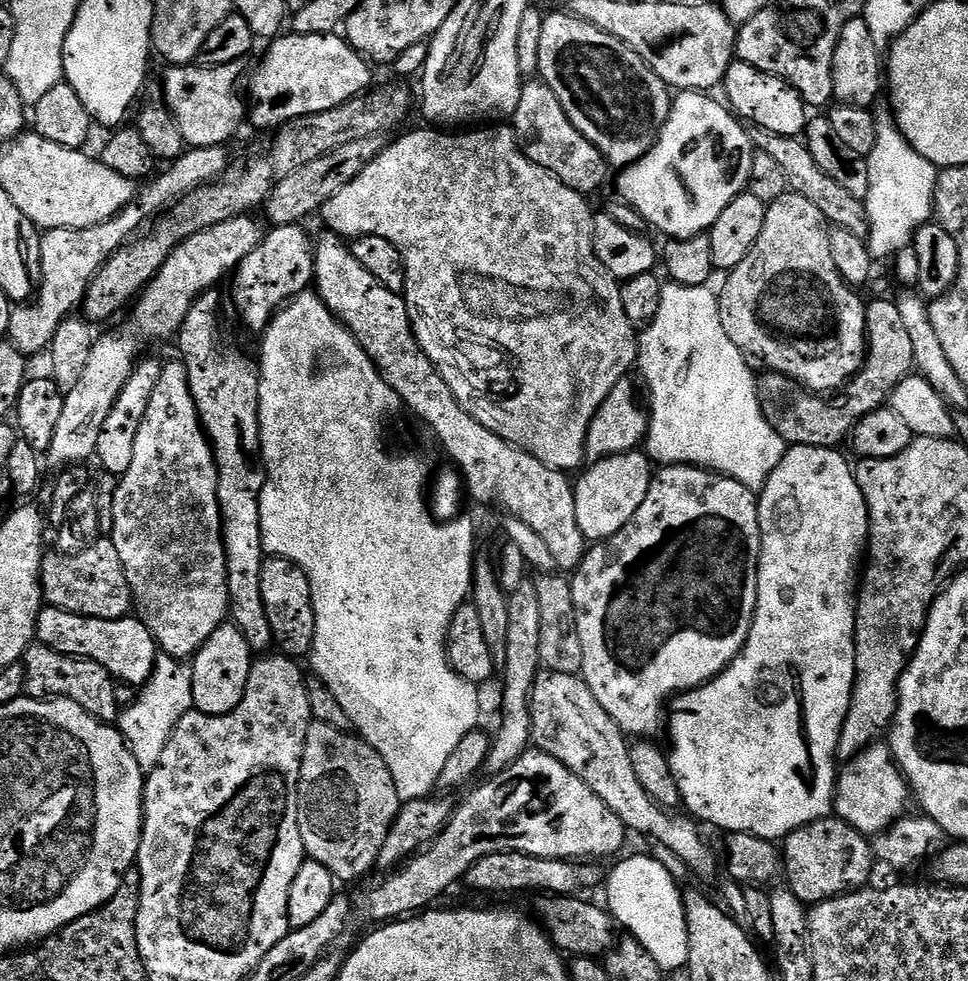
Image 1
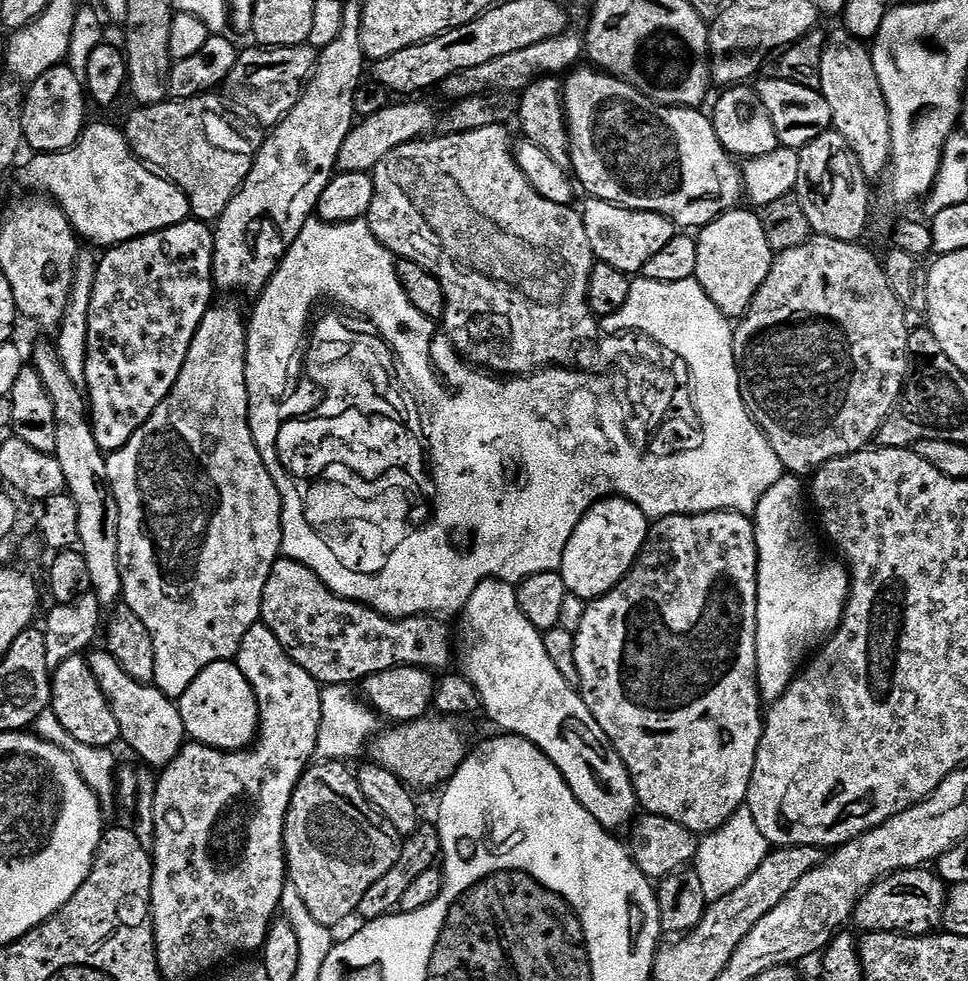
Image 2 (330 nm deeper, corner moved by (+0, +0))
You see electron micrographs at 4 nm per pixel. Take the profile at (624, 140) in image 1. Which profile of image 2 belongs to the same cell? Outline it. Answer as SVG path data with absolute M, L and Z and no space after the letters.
M585 66L577 67L575 70L567 73L566 79L563 81L564 86L564 113L568 119L568 147L572 154L572 162L570 165L571 171L576 171L575 179L578 181L580 179L580 184L582 187L588 191L587 195L593 200L605 200L611 204L617 204L623 208L629 208L630 210L646 210L647 212L653 212L654 214L662 214L667 220L672 221L676 225L677 229L680 230L699 230L705 228L710 222L714 222L714 218L718 218L722 214L732 211L733 208L737 207L742 200L742 172L738 167L737 161L733 157L729 156L727 150L722 146L722 142L718 142L718 134L714 134L714 126L712 125L711 119L707 115L703 116L703 111L697 110L695 108L665 108L662 104L655 104L649 96L644 96L639 92L634 86L630 86L626 81L619 80L616 76L611 76L608 72L602 72L599 68L595 66Z

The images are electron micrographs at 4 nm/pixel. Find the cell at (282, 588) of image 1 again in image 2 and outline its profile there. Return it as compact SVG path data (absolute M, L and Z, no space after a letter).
M281 558L270 570L266 586L262 590L260 620L278 638L282 650L306 674L310 674L321 686L359 685L366 677L394 670L398 666L414 666L437 670L454 660L454 636L448 633L441 617L436 614L426 616L383 616L372 608L365 608L358 600L347 600L334 595L329 588L306 565L296 560Z

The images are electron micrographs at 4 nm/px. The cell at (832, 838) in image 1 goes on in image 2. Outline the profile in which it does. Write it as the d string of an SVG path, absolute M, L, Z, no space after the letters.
M927 867L911 868L880 880L856 903L854 924L866 932L898 932L905 936L926 936L941 927L944 918L946 885L935 871Z

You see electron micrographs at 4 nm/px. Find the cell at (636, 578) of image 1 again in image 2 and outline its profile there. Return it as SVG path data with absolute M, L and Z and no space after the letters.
M696 512L693 516L662 516L659 517L649 527L648 537L640 551L640 557L634 562L634 566L622 578L622 582L618 582L618 586L614 586L614 590L610 590L604 596L599 596L597 600L591 601L585 607L582 614L581 625L575 632L576 645L574 646L574 658L578 666L578 678L580 683L578 691L584 698L584 705L590 710L590 714L598 722L598 726L602 726L604 731L604 739L611 744L612 749L622 758L622 762L628 767L628 773L632 779L632 785L636 791L636 799L639 807L645 813L661 816L662 818L670 818L670 822L678 822L682 826L686 826L686 830L697 834L707 834L718 830L723 824L731 818L739 808L745 807L748 799L748 787L752 781L754 774L754 762L758 754L758 746L760 739L764 733L764 716L762 715L762 701L760 699L760 687L756 681L756 619L758 618L758 602L756 595L758 594L758 582L756 575L758 574L758 546L756 545L756 525L745 513L742 512Z

